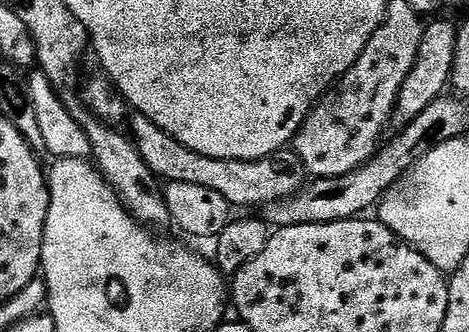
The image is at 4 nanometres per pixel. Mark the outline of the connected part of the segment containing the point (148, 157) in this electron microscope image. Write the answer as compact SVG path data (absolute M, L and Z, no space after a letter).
M133 112L128 117L128 135L139 150L143 162L151 166L151 174L155 174L162 182L192 182L195 186L207 186L207 190L215 190L223 194L234 209L257 208L275 202L279 198L294 196L306 183L307 173L296 152L282 150L272 152L261 160L224 160L223 158L207 158L207 154L195 154L183 142L171 138L151 118L142 112Z

